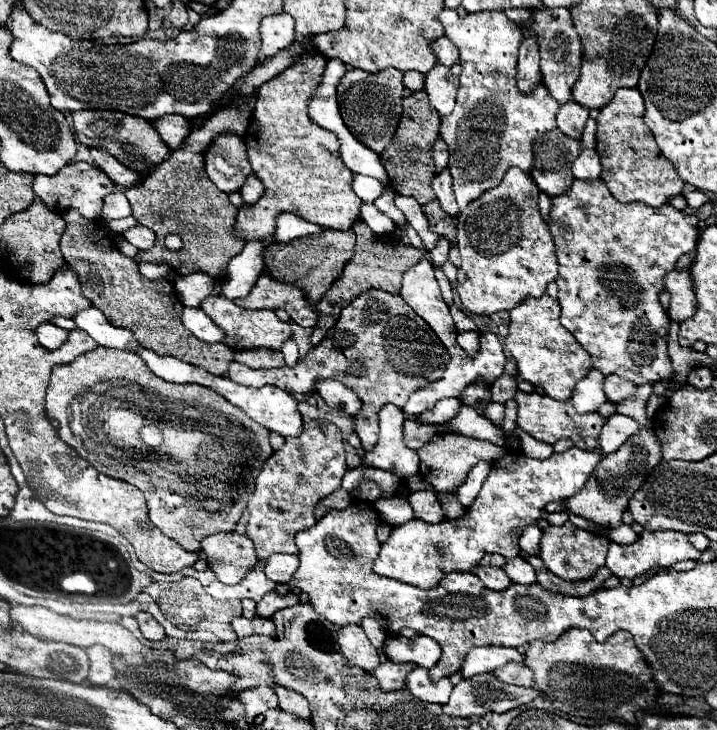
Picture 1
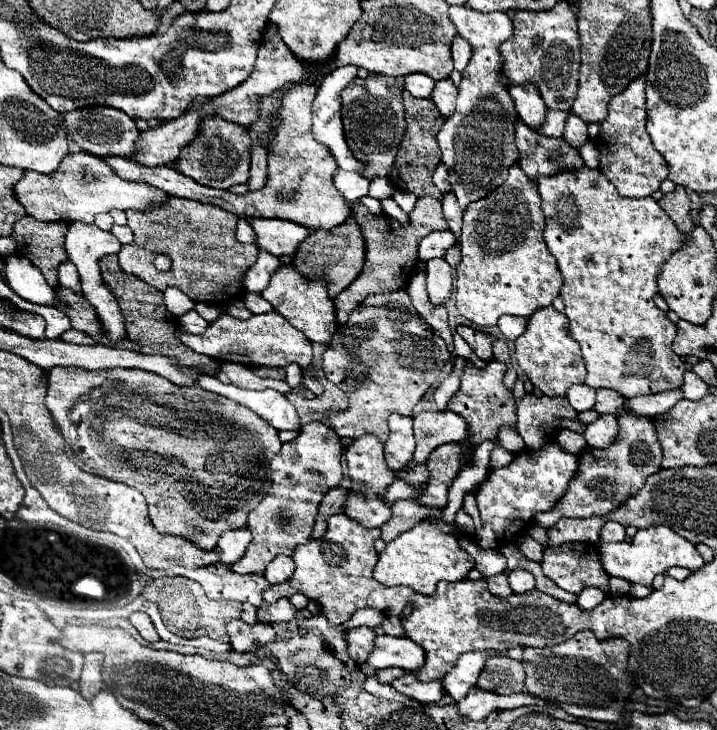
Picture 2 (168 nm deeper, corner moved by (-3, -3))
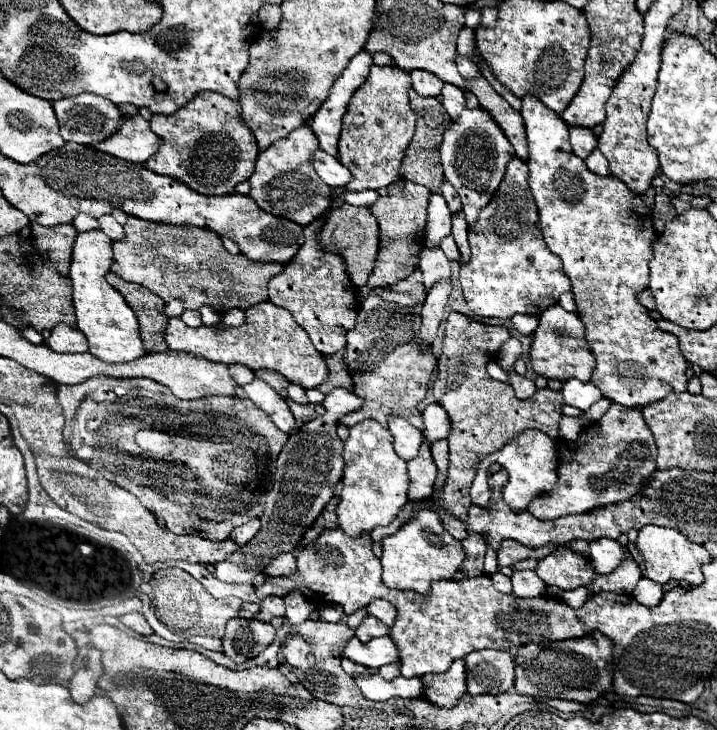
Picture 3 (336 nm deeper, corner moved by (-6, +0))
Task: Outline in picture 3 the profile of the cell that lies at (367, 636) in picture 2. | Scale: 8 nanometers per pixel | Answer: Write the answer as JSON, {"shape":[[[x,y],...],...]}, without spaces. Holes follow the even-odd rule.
{"shape":[[[367,616],[359,628],[355,630],[355,636],[361,640],[361,642],[367,642],[371,638],[377,638],[377,636],[387,636],[389,634],[389,628],[379,622],[379,618],[373,618],[373,616]]]}

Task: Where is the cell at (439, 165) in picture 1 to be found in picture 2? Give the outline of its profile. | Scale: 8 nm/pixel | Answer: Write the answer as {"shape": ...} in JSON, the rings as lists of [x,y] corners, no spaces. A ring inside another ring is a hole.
{"shape":[[[440,163],[438,165],[438,169],[434,171],[434,185],[442,191],[442,193],[446,193],[448,189],[450,189],[450,183],[448,183],[448,169]]]}

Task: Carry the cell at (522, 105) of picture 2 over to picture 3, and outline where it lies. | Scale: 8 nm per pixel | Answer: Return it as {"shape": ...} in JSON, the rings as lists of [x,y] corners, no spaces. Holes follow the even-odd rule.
{"shape":[[[523,98],[521,116],[525,120],[527,144],[529,144],[529,188],[539,208],[539,226],[547,248],[563,262],[565,274],[573,282],[573,296],[577,302],[577,314],[587,328],[587,342],[597,360],[591,382],[601,390],[605,398],[627,408],[645,406],[665,398],[671,392],[685,392],[687,388],[687,360],[679,352],[679,342],[673,334],[661,332],[649,310],[637,302],[637,292],[647,288],[649,260],[653,258],[651,244],[657,234],[653,230],[651,210],[641,196],[627,190],[627,186],[615,176],[597,176],[587,170],[569,144],[569,126],[559,114],[547,110],[537,98]]]}

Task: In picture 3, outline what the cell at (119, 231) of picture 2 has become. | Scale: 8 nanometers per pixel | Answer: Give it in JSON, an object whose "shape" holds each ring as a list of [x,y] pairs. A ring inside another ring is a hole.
{"shape":[[[111,214],[103,216],[103,218],[97,218],[97,222],[99,222],[99,230],[103,230],[111,240],[121,240],[123,238],[123,226],[117,224]]]}

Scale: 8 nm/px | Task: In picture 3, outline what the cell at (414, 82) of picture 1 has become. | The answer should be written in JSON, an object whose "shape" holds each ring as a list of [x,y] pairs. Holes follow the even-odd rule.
{"shape":[[[411,70],[409,76],[413,80],[413,88],[417,94],[421,94],[421,96],[439,96],[441,94],[443,82],[435,74],[425,72],[425,70]]]}

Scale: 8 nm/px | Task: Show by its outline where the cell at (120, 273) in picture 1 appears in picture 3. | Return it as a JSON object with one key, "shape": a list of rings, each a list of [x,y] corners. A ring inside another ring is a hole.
{"shape":[[[113,272],[107,274],[107,282],[117,292],[121,292],[125,302],[135,312],[139,326],[141,326],[141,340],[143,340],[145,348],[149,352],[165,352],[167,350],[167,344],[163,342],[163,330],[167,328],[167,316],[163,312],[165,302],[157,294],[149,292],[147,288],[125,282],[123,278],[119,278]]]}

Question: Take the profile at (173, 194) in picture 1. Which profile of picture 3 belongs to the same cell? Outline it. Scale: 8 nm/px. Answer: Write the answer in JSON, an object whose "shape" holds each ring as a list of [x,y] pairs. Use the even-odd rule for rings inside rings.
{"shape":[[[129,216],[123,230],[125,230],[125,238],[111,244],[113,246],[111,272],[119,274],[127,282],[135,282],[135,284],[149,288],[159,298],[163,298],[163,302],[181,300],[183,306],[189,310],[199,310],[201,306],[207,304],[221,316],[233,308],[239,308],[245,312],[249,306],[253,306],[257,302],[265,302],[269,298],[267,296],[267,282],[275,274],[283,272],[281,264],[265,264],[265,262],[253,262],[253,260],[243,258],[243,256],[231,256],[223,248],[221,238],[209,230],[191,228],[191,226],[155,224],[155,222],[139,220],[133,216]]]}

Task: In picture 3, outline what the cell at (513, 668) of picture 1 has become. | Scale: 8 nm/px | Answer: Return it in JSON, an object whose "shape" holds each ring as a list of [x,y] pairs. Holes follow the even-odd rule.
{"shape":[[[477,650],[465,658],[467,692],[477,694],[501,694],[513,688],[515,662],[509,652],[503,650]]]}

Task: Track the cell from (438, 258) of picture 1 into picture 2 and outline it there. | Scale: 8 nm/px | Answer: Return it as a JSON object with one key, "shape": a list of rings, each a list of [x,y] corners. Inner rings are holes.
{"shape":[[[432,259],[426,263],[428,273],[428,295],[434,305],[446,303],[452,293],[452,273],[450,265],[444,259]]]}

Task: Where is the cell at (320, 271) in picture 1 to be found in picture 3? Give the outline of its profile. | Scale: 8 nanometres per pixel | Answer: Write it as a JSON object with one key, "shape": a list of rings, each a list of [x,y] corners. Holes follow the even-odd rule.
{"shape":[[[341,204],[339,208],[333,208],[327,214],[323,230],[319,232],[319,240],[329,252],[339,254],[345,260],[347,272],[355,286],[361,288],[367,284],[367,278],[375,268],[377,250],[379,250],[379,224],[375,216],[369,212],[369,208],[357,208],[349,204]]]}

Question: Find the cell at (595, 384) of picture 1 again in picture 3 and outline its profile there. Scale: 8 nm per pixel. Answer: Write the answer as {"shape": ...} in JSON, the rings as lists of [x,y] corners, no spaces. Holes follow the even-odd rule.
{"shape":[[[565,380],[561,394],[567,404],[579,410],[587,410],[591,404],[601,400],[599,388],[595,388],[591,382],[581,382],[581,380]]]}

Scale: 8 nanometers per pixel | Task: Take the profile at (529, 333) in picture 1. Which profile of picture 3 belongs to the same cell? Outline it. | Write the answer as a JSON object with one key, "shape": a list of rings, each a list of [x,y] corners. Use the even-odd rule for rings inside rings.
{"shape":[[[559,304],[549,306],[541,314],[539,326],[533,332],[531,364],[533,364],[533,370],[539,376],[545,376],[545,378],[553,378],[553,380],[577,378],[577,380],[583,380],[583,382],[591,380],[591,372],[595,368],[595,358],[591,354],[591,348],[587,346],[581,318],[577,314],[563,310]]]}

